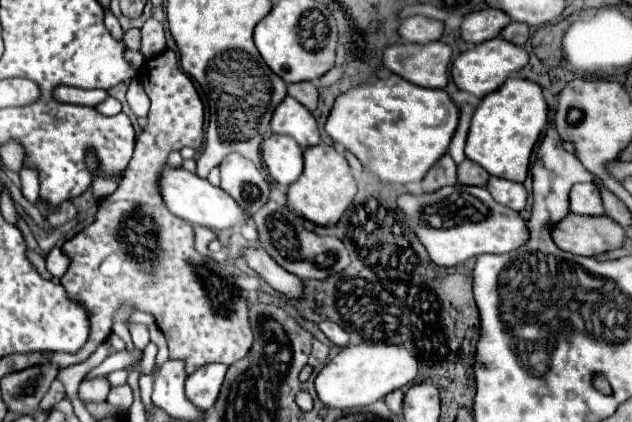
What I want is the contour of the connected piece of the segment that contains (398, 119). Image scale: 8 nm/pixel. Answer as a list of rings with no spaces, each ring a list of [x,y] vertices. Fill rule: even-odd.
[[[390,75],[388,79],[378,79],[378,81],[374,81],[374,83],[360,83],[358,87],[352,87],[350,91],[338,95],[338,99],[334,101],[334,107],[332,107],[332,111],[330,111],[328,119],[326,119],[324,131],[326,131],[326,135],[328,135],[334,143],[342,143],[350,153],[354,153],[354,157],[356,157],[368,171],[372,171],[374,175],[378,175],[380,181],[386,181],[386,183],[402,183],[402,185],[404,185],[404,183],[420,181],[420,179],[426,175],[426,171],[448,151],[448,145],[450,145],[450,139],[452,139],[452,133],[454,133],[456,125],[458,125],[458,107],[452,103],[452,99],[446,95],[444,89],[422,89],[422,87],[418,87],[418,85],[410,85],[410,81],[406,81],[406,79],[398,77],[398,75]]]

